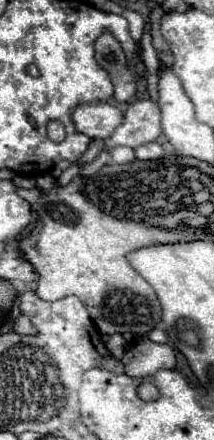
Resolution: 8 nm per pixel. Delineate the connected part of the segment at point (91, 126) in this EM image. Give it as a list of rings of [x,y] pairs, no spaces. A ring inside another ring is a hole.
[[[107,102],[99,104],[81,104],[73,112],[73,124],[77,132],[87,134],[89,138],[107,138],[121,124],[123,112]]]

